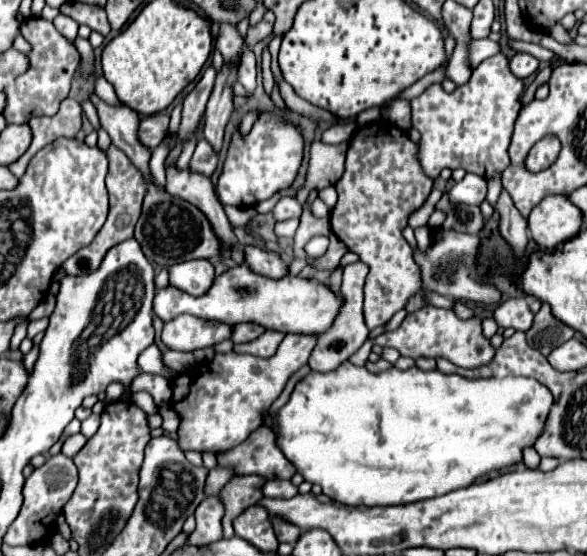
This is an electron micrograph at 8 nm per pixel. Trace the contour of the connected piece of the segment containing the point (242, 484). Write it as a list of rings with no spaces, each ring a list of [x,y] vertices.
[[[234,475],[218,493],[222,505],[224,505],[224,517],[222,517],[222,527],[224,527],[224,537],[230,539],[234,535],[232,529],[232,521],[246,511],[250,505],[258,503],[258,499],[262,499],[262,485],[264,479],[258,475],[246,475],[246,477],[238,477]]]

